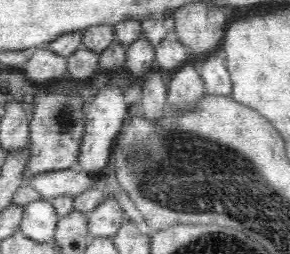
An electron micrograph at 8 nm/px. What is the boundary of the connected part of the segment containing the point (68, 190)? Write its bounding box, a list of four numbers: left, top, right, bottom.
[25,168,96,199]

